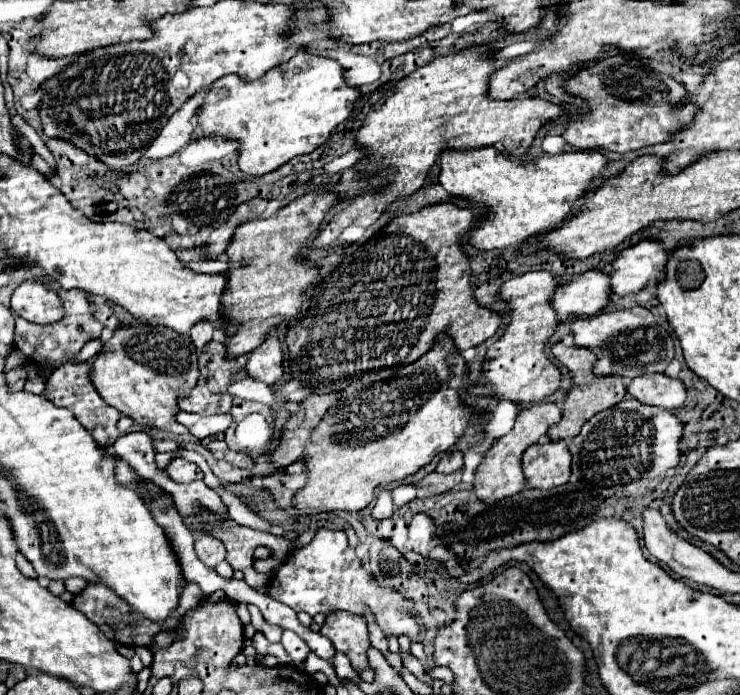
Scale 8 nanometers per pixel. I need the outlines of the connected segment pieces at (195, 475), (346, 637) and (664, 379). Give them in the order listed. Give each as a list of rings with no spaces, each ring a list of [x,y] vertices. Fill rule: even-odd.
[[[183,458],[171,460],[171,464],[165,468],[165,474],[173,482],[193,482],[193,480],[201,480],[203,478],[203,472],[197,468],[197,464],[187,462]]]
[[[355,614],[327,616],[325,624],[321,626],[321,634],[333,642],[335,650],[343,652],[351,660],[351,666],[357,672],[369,668],[367,650],[371,648],[371,640],[363,616],[355,616]]]
[[[643,374],[631,380],[629,394],[641,398],[643,404],[675,410],[683,406],[687,398],[687,388],[679,378],[669,378],[667,374]]]

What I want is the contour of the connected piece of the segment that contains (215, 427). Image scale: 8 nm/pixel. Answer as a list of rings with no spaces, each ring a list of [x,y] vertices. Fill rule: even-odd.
[[[179,412],[177,422],[189,428],[189,432],[203,440],[211,434],[225,432],[231,426],[231,414],[211,414],[211,416],[199,416],[199,414],[189,414],[189,412]]]

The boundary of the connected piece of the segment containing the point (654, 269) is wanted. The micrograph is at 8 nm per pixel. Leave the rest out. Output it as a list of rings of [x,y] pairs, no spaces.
[[[651,238],[641,240],[635,246],[625,248],[613,260],[611,290],[613,294],[637,294],[651,282],[661,282],[665,278],[667,250],[663,240]]]

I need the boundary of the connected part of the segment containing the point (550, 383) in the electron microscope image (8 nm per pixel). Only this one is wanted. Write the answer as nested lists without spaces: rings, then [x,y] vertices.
[[[527,272],[511,278],[499,290],[499,296],[511,302],[511,322],[505,334],[487,350],[483,360],[483,376],[487,380],[487,388],[471,388],[475,394],[497,396],[499,400],[515,400],[515,402],[543,402],[551,396],[561,384],[559,368],[545,356],[545,346],[549,338],[559,330],[557,314],[551,306],[551,296],[559,290],[561,282],[551,272]]]

